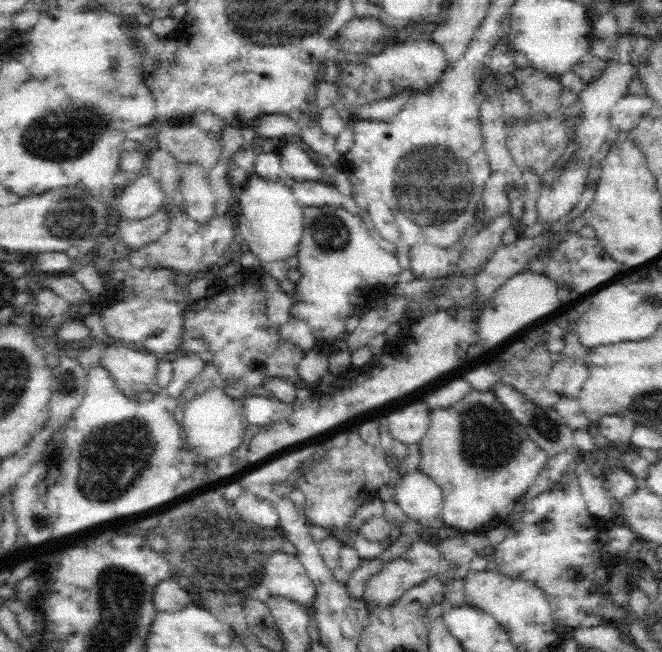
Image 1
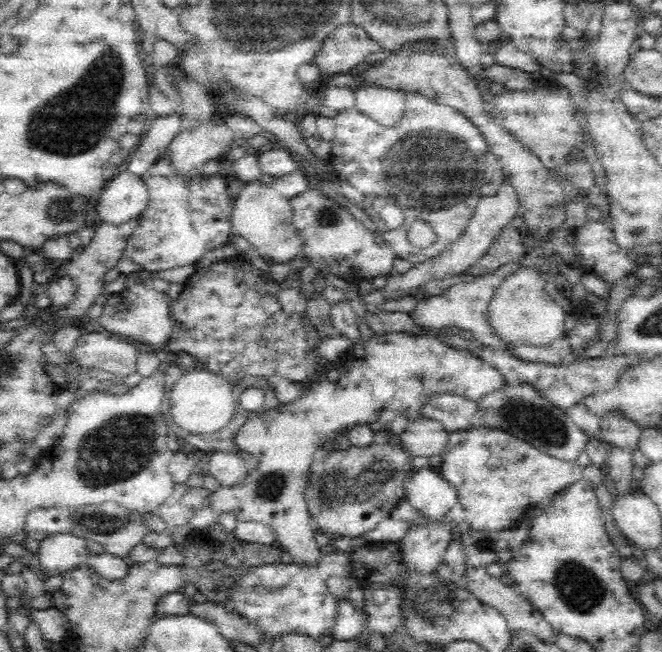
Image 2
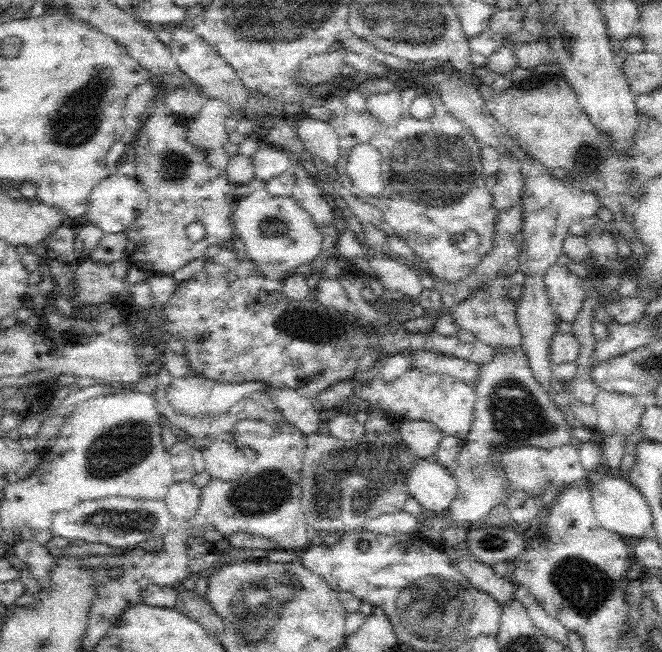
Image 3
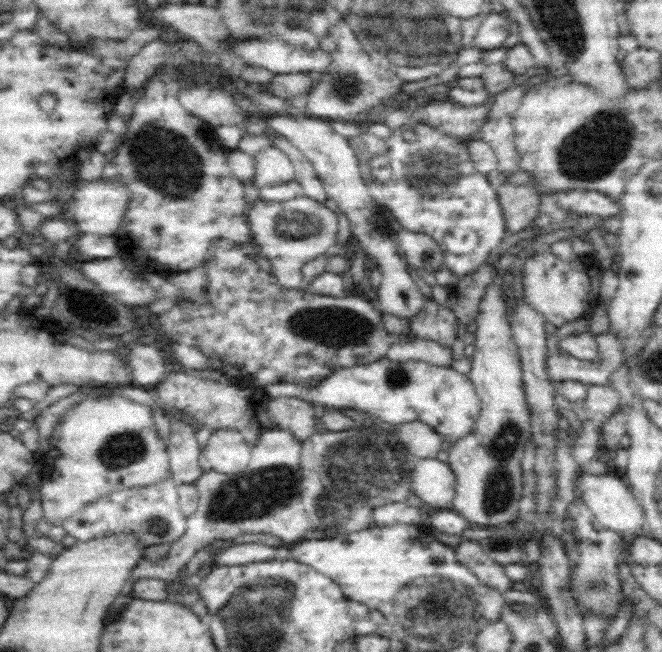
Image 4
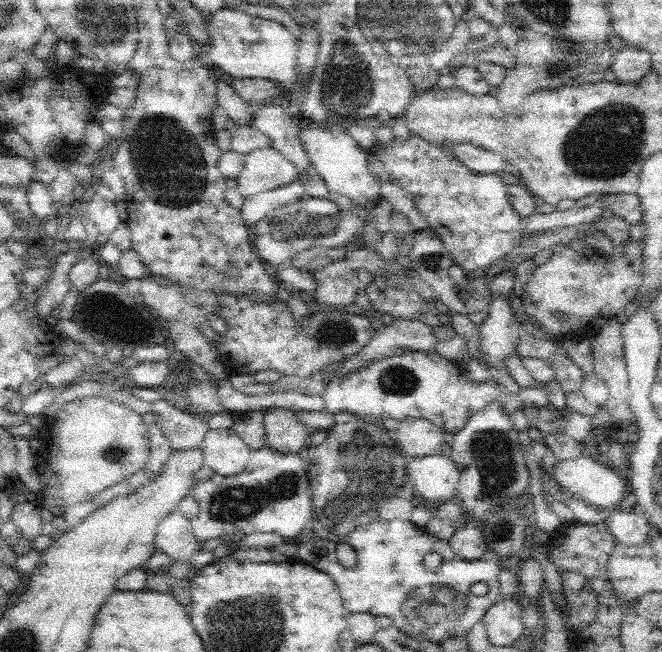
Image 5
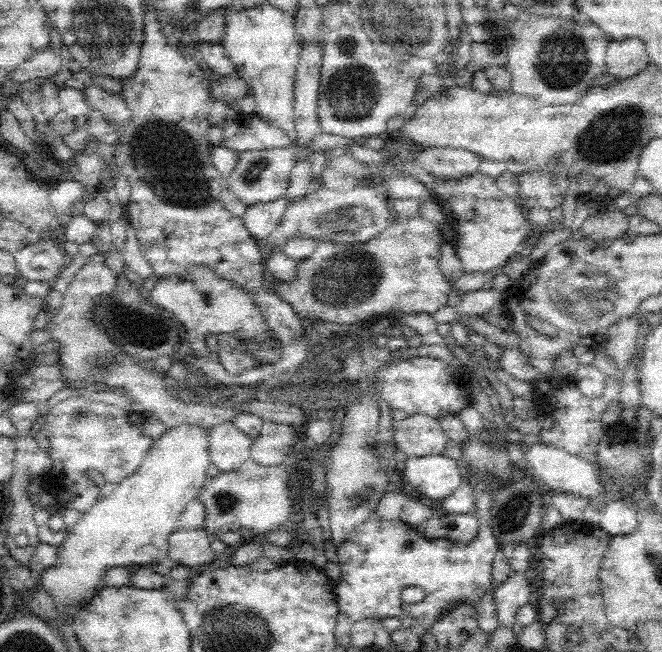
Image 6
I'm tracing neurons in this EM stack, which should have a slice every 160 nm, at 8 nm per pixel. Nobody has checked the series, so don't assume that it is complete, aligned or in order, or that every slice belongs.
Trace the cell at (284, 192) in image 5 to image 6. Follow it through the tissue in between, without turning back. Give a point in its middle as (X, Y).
(260, 221)

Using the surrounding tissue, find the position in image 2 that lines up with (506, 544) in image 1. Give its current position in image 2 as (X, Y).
(515, 555)

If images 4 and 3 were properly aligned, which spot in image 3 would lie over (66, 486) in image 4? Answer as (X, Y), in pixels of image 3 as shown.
(59, 483)

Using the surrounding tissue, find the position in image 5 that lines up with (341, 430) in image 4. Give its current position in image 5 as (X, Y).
(340, 433)

